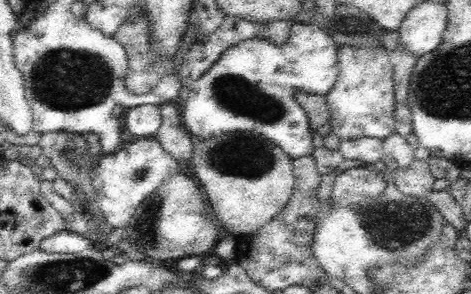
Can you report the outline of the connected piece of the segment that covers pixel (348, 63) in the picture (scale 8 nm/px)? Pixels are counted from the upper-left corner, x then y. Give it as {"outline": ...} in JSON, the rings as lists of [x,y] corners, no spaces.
{"outline":[[[338,47],[339,74],[335,86],[327,93],[327,106],[330,107],[330,119],[332,132],[335,132],[341,141],[357,139],[359,137],[375,137],[385,139],[394,132],[395,109],[397,100],[395,97],[395,83],[393,80],[393,69],[391,64],[391,53],[387,49],[374,47]]]}

